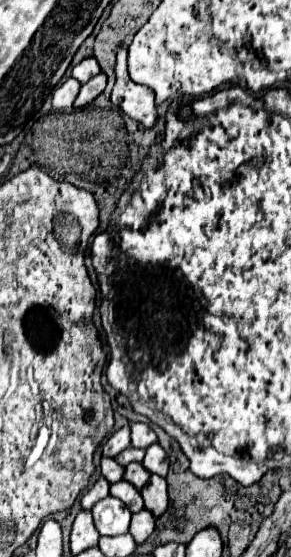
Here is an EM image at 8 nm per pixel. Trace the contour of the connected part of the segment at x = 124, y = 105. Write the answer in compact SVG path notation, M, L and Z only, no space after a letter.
M120 49L116 55L116 85L112 89L112 103L120 107L130 119L142 123L146 129L152 129L158 121L156 93L128 77L126 49Z

